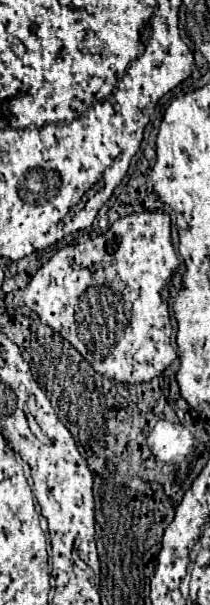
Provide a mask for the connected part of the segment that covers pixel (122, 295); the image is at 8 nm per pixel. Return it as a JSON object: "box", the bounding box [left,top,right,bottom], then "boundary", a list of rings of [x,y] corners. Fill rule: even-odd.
{"box":[25,210,179,384],"boundary":[[[143,210],[141,214],[129,214],[125,218],[115,220],[107,232],[83,242],[83,244],[75,244],[75,246],[65,246],[61,248],[51,260],[47,260],[31,278],[31,282],[25,288],[25,304],[39,314],[41,322],[51,326],[55,332],[59,332],[65,340],[69,340],[69,344],[93,366],[93,370],[97,374],[103,374],[115,382],[123,382],[123,384],[141,384],[141,382],[149,382],[155,376],[159,376],[175,358],[175,350],[171,346],[171,320],[169,320],[169,310],[167,310],[167,300],[169,300],[169,284],[171,278],[177,274],[179,270],[179,258],[173,250],[173,242],[171,242],[171,218],[169,214],[161,212],[161,210]]]}

